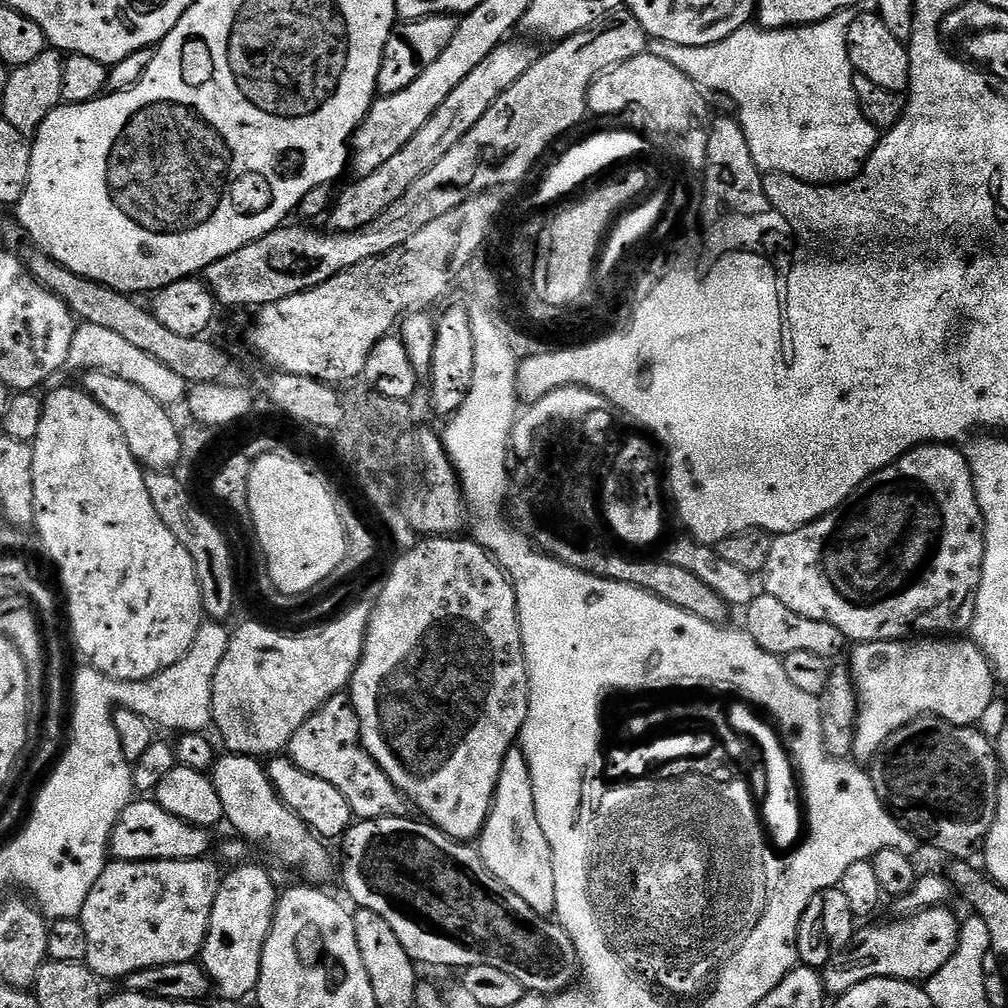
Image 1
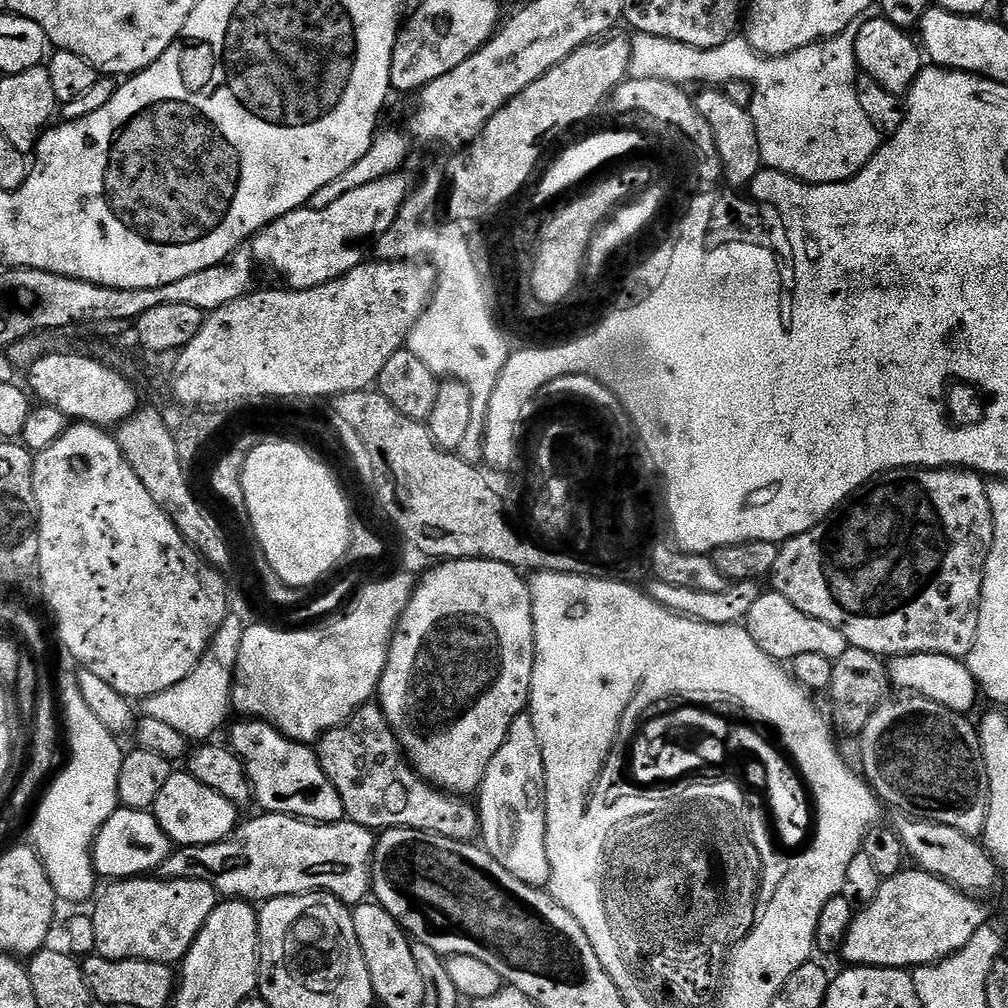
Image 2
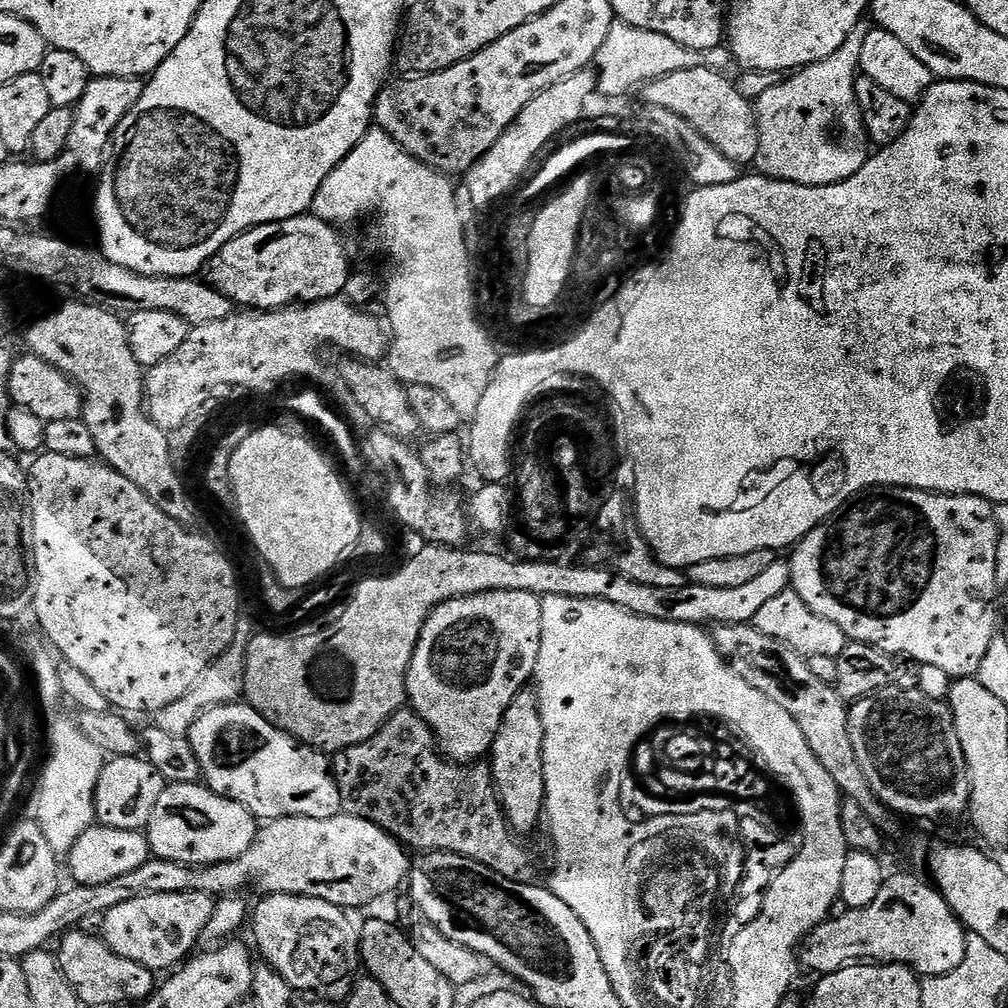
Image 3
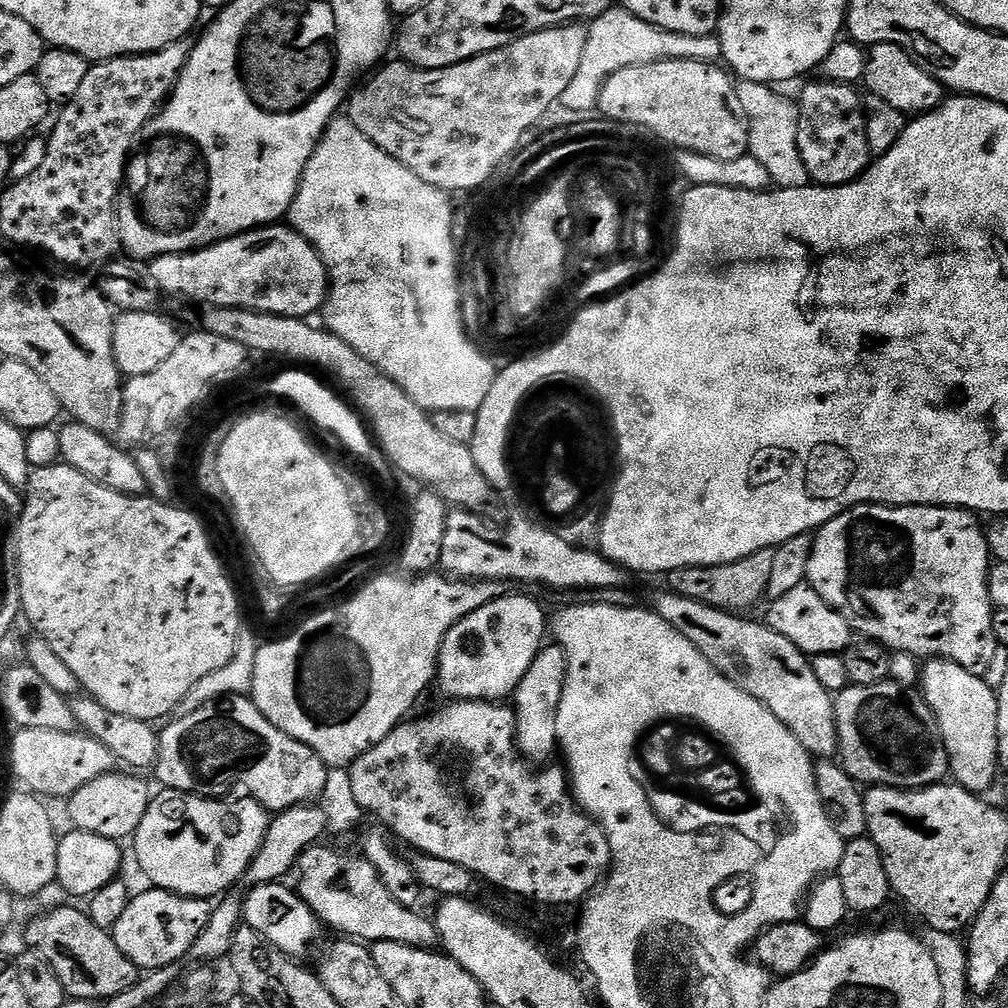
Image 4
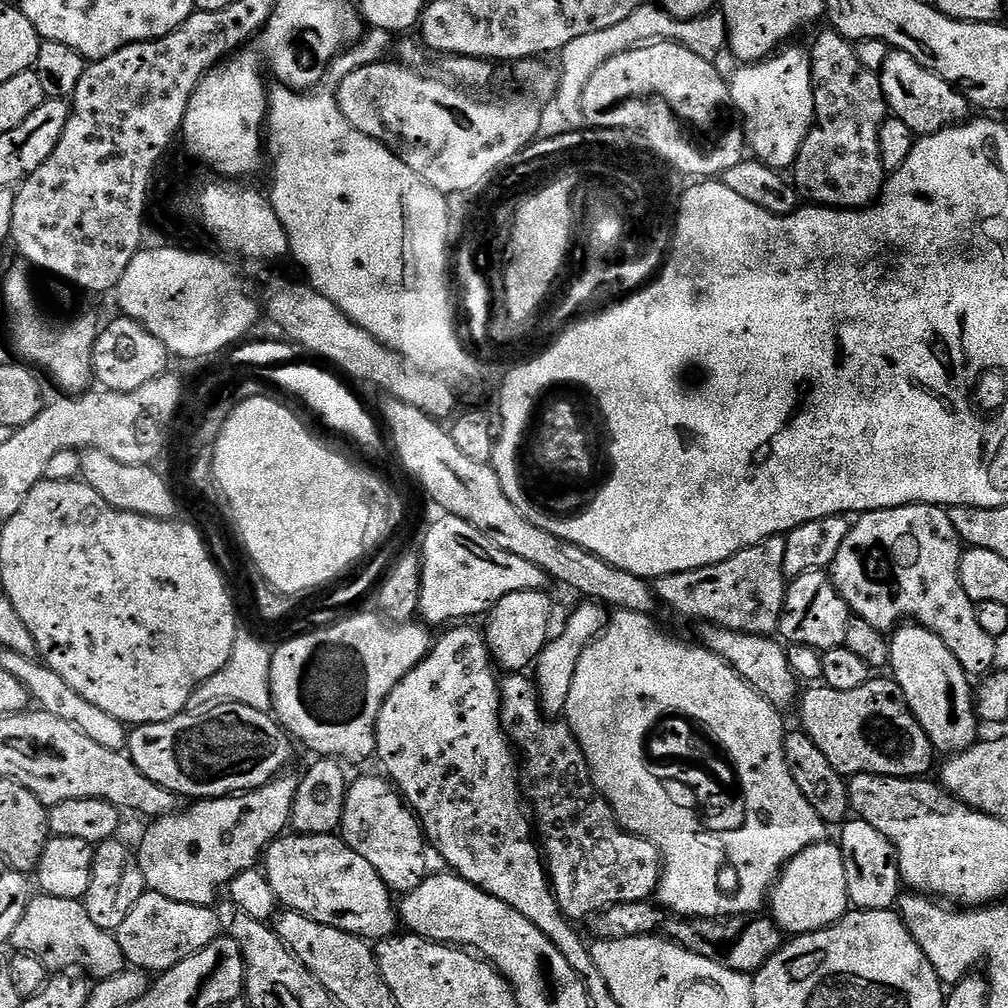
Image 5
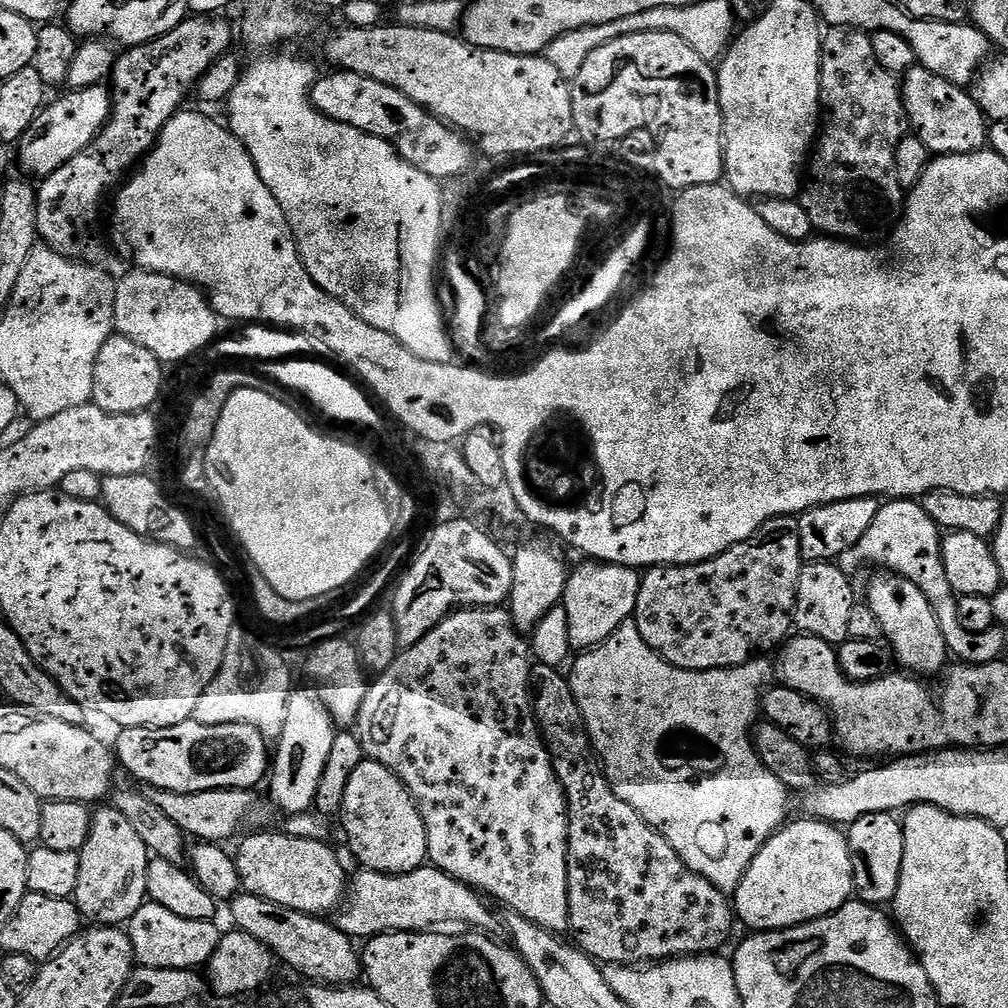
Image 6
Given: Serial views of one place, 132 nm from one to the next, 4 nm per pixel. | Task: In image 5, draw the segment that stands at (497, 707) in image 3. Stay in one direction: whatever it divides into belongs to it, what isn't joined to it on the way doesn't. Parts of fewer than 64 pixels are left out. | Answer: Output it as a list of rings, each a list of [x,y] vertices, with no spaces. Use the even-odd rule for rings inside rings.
[[[547,591],[515,592],[506,594],[487,613],[488,625],[483,625],[484,639],[492,651],[492,659],[501,669],[509,673],[524,672],[538,657],[550,639],[548,627],[552,624],[552,600]]]

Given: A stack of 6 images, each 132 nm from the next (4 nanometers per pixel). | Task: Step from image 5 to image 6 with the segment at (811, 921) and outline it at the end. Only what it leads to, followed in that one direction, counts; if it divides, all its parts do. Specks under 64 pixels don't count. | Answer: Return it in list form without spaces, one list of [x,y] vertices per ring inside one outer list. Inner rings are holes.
[[[800,818],[797,824],[785,823],[780,831],[766,841],[758,850],[754,862],[746,870],[742,882],[734,893],[734,916],[753,933],[780,932],[811,920],[820,920],[849,903],[853,899],[852,859],[848,849],[847,835],[837,825],[822,820]]]

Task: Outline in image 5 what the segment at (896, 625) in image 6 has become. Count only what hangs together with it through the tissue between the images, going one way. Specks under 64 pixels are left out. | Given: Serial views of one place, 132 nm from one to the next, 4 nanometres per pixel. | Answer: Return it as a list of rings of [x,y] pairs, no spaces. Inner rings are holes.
[[[912,622],[897,627],[891,633],[890,643],[891,679],[900,687],[908,709],[918,718],[922,730],[926,730],[933,748],[940,754],[955,754],[971,748],[977,743],[976,731],[982,728],[982,721],[976,710],[973,681],[950,646],[938,634]]]

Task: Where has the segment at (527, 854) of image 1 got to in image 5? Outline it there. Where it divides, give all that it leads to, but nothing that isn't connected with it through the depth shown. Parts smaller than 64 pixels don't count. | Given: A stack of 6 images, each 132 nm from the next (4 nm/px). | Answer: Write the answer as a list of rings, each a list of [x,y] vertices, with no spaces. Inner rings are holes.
[[[580,602],[568,616],[564,629],[553,635],[540,651],[540,657],[534,661],[534,679],[540,688],[540,706],[544,715],[556,718],[563,713],[566,702],[570,698],[570,685],[574,682],[574,674],[578,670],[578,662],[589,644],[604,631],[610,619],[610,612],[603,604],[595,602]]]

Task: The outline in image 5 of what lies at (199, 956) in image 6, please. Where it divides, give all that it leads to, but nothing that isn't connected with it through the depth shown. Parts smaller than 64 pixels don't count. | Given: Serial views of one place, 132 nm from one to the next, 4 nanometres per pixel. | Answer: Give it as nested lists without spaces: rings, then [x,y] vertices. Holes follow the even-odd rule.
[[[148,890],[142,898],[138,898],[138,902],[134,902],[134,910],[126,914],[122,926],[116,928],[114,935],[118,946],[122,946],[125,961],[131,967],[139,968],[141,972],[159,974],[178,966],[182,958],[190,958],[190,954],[210,946],[210,942],[222,933],[215,907],[174,902],[174,898]]]

